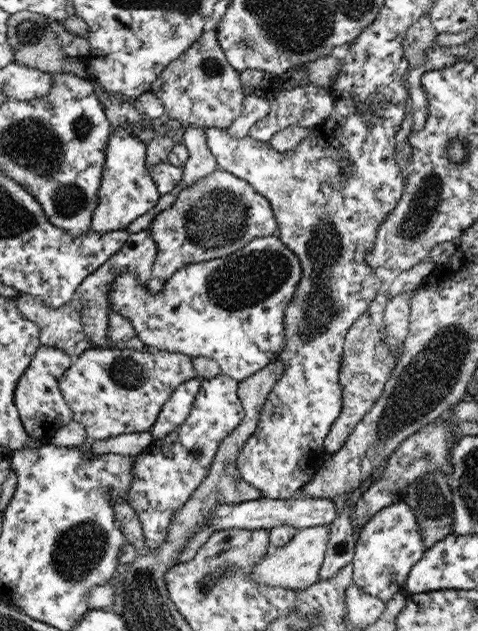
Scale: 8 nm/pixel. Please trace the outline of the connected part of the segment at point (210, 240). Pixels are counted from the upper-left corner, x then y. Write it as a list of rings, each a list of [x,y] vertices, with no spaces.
[[[217,168],[212,171],[208,176],[198,180],[180,191],[177,200],[168,208],[162,210],[160,214],[154,216],[154,221],[150,223],[148,228],[156,248],[158,250],[156,261],[154,261],[151,276],[148,279],[147,286],[149,287],[150,294],[158,292],[164,286],[164,282],[180,268],[188,266],[188,264],[196,264],[202,261],[214,260],[222,258],[222,256],[229,256],[234,251],[244,248],[250,241],[258,237],[277,234],[278,222],[274,216],[274,211],[270,203],[262,194],[256,192],[254,187],[250,186],[246,180],[226,172],[222,168]]]

